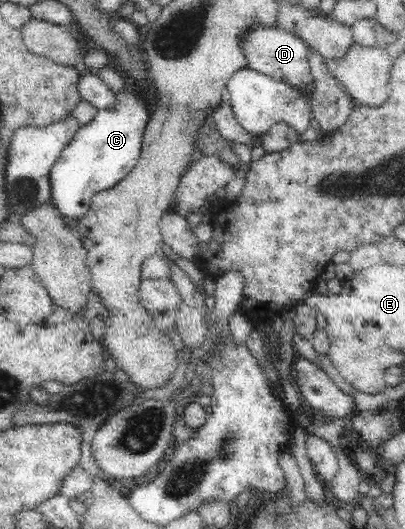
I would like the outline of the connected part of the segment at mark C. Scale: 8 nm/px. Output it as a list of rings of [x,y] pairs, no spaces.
[[[131,86],[127,89],[127,93],[117,92],[117,98],[119,98],[117,107],[109,111],[99,110],[90,124],[78,129],[77,135],[67,144],[57,161],[51,165],[48,171],[50,202],[67,222],[73,224],[83,219],[89,211],[93,195],[115,187],[135,167],[137,158],[140,156],[144,129],[153,108],[153,105],[143,103],[141,99],[143,96],[141,90],[132,89]]]

